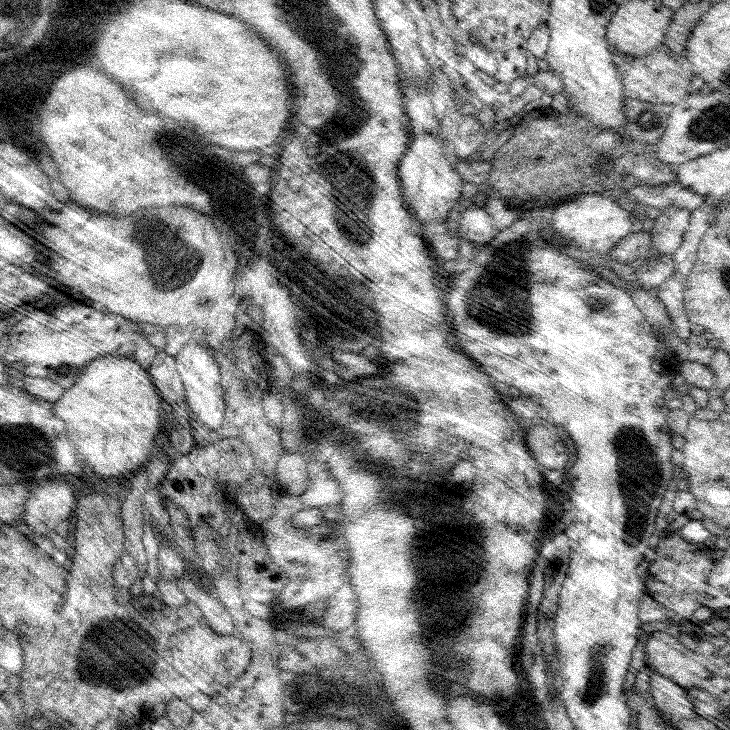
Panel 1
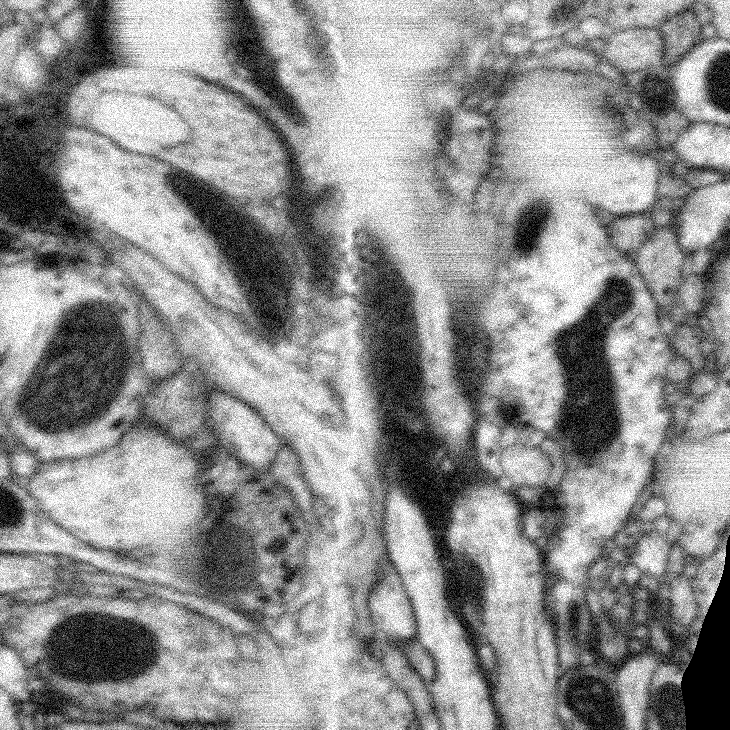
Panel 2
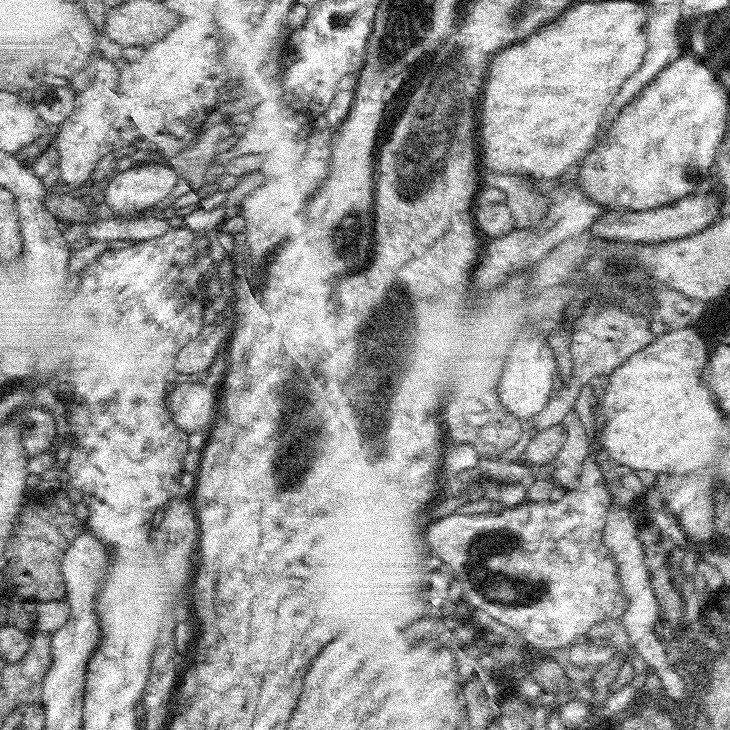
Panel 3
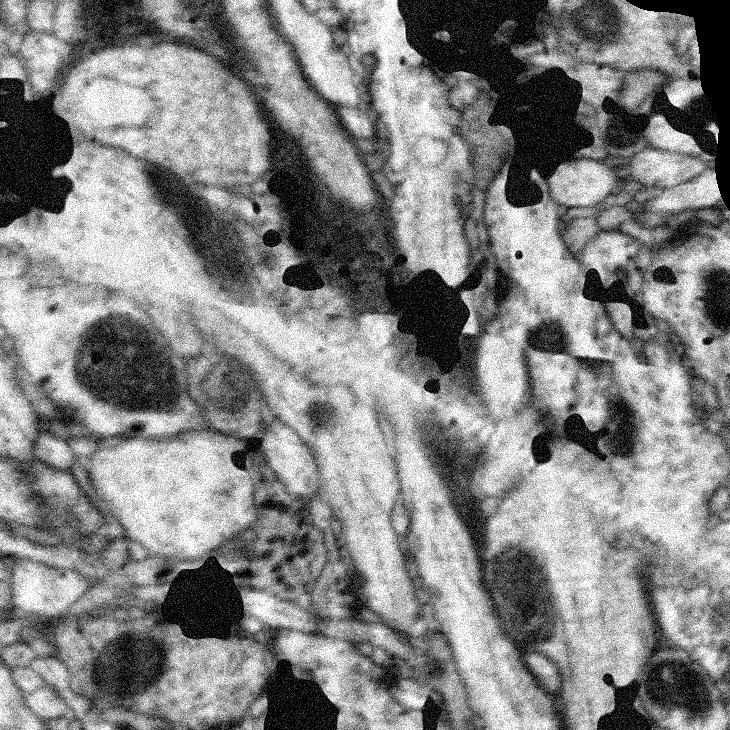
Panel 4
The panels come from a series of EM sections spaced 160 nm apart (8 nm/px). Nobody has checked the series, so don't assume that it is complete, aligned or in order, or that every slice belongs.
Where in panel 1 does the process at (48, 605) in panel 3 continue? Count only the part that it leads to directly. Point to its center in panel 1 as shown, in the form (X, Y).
(671, 656)

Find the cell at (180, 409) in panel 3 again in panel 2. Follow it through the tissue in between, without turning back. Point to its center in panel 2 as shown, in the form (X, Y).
(525, 468)

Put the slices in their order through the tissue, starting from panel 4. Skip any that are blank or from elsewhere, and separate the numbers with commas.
4, 2, 1, 3

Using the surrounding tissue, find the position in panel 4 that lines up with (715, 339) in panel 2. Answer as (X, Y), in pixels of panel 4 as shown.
(675, 336)

